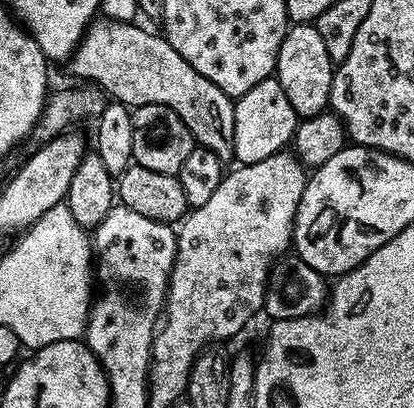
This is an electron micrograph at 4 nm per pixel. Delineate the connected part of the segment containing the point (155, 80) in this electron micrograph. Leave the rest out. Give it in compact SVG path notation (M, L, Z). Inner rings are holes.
M95 22L93 26L83 35L78 48L72 55L74 71L91 79L107 96L113 97L117 102L126 104L127 108L142 107L146 103L163 103L164 106L172 108L184 121L184 125L190 134L194 136L197 146L206 147L221 157L231 154L234 145L234 104L235 100L225 95L215 83L208 81L161 34L153 35L142 27L137 27L137 22Z

